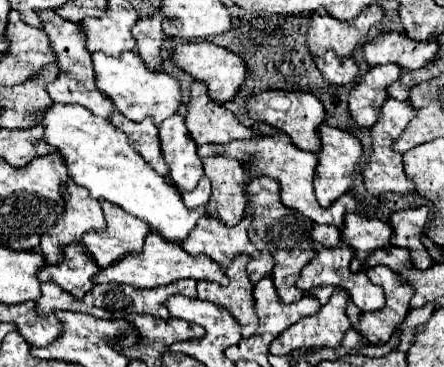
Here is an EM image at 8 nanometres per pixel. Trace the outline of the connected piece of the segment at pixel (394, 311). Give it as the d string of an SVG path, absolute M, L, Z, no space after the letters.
M383 266L369 268L367 278L383 288L385 306L375 312L363 312L359 318L357 332L365 336L371 344L381 346L391 338L395 326L401 324L401 320L405 318L413 288L401 276L395 276L395 272L389 272L389 268Z

